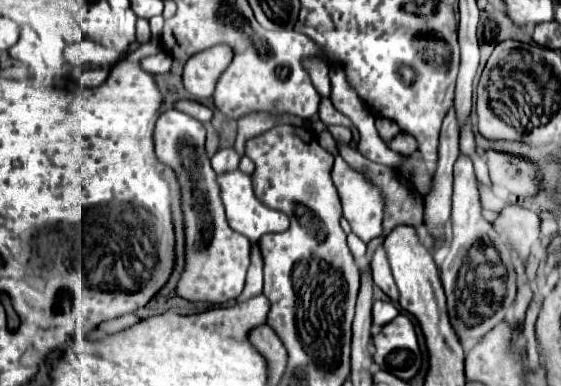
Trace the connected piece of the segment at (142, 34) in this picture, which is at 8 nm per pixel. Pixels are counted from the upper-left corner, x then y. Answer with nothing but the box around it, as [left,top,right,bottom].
[136,18,151,44]

